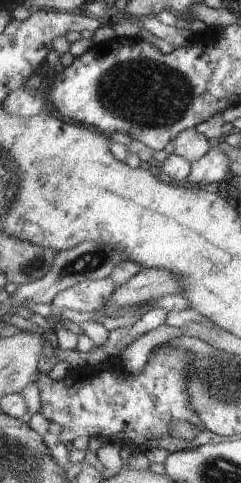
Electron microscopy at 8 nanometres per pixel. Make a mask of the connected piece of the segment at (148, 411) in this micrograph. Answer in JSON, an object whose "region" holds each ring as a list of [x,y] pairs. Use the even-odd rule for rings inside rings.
{"region":[[[164,344],[164,347],[154,350],[144,369],[140,373],[131,373],[117,362],[118,357],[110,357],[104,362],[100,362],[92,368],[81,368],[79,375],[73,376],[67,373],[64,378],[52,380],[48,374],[38,374],[38,391],[41,401],[39,410],[44,418],[50,422],[58,423],[62,431],[58,435],[60,443],[73,442],[80,436],[98,438],[104,442],[115,442],[121,444],[134,444],[140,450],[150,450],[153,448],[166,449],[169,453],[190,450],[199,446],[208,444],[208,442],[222,442],[223,436],[214,434],[204,426],[200,420],[200,414],[192,410],[192,394],[188,392],[192,386],[192,377],[194,370],[192,364],[198,362],[200,354],[191,352],[183,348],[170,348]],[[188,420],[194,428],[198,428],[198,436],[188,442],[174,438],[170,434],[170,428],[174,422]]]}

